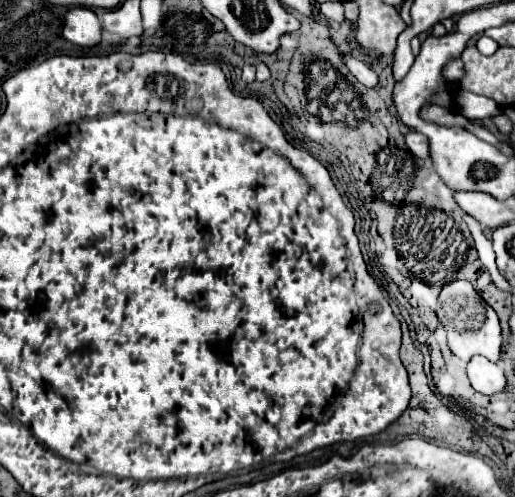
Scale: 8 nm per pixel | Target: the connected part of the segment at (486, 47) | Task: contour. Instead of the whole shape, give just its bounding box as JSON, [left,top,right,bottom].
[477,35,497,55]

